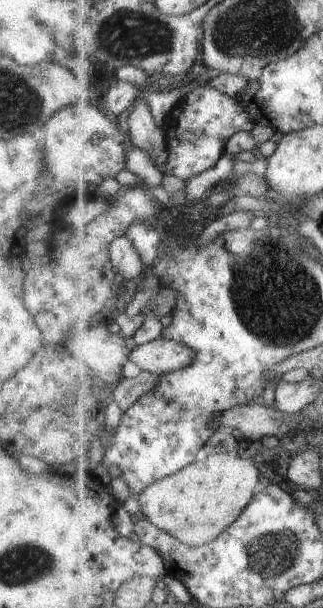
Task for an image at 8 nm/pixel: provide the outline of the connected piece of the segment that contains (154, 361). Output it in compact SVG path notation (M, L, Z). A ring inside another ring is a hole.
M161 337L133 348L129 361L141 371L160 375L189 367L193 361L193 352L182 343Z

